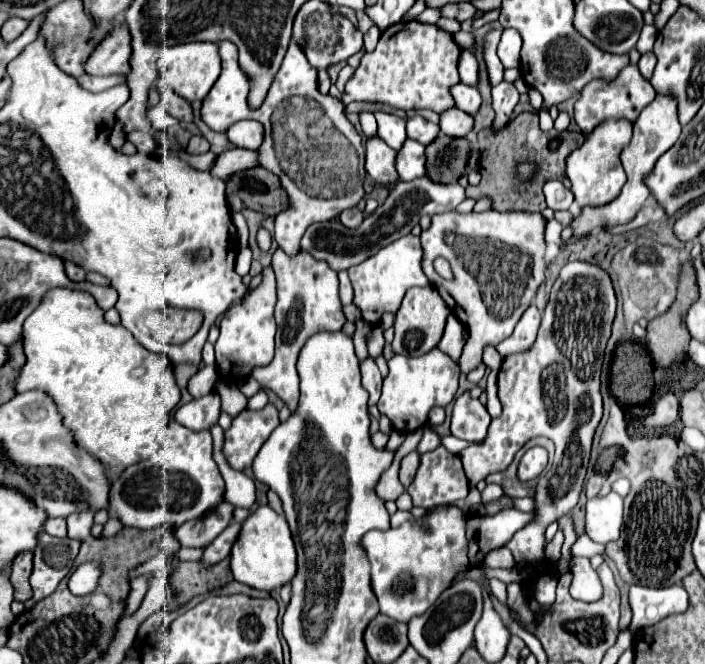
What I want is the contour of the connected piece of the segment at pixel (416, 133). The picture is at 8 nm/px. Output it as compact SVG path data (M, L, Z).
M420 115L406 119L406 135L420 141L422 145L428 145L430 139L434 139L438 133L440 133L440 127L422 119Z

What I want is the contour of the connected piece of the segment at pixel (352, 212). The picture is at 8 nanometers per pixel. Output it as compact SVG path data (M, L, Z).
M352 207L352 209L346 209L340 213L340 221L346 225L346 227L358 227L364 219L364 213L358 209L358 207Z

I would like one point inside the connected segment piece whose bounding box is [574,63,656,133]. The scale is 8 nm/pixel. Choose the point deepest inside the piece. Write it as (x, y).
(624, 97)

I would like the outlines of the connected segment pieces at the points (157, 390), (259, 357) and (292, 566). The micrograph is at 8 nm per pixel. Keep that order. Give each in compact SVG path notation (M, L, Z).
M56 287L52 291L46 291L46 295L42 297L40 305L34 309L34 313L26 319L24 323L24 355L26 355L26 363L20 369L20 375L14 381L14 391L16 393L24 393L24 391L44 391L46 395L52 397L54 405L58 407L58 413L62 415L62 425L72 433L74 441L78 447L82 447L84 451L88 451L92 457L100 459L100 463L104 463L106 467L106 475L108 479L116 479L126 467L148 459L156 449L156 435L160 429L164 429L168 425L168 417L174 411L174 407L180 401L180 389L176 385L174 379L174 369L170 359L164 353L152 353L146 351L144 347L140 347L140 343L132 337L132 333L128 329L124 329L122 325L110 325L104 319L104 311L96 305L96 301L92 299L92 295L88 295L86 291L76 291L76 289L64 289L64 287Z
M264 267L262 269L262 283L252 289L252 293L240 301L240 303L234 303L224 315L222 315L222 321L220 321L220 337L216 341L216 369L218 369L218 379L224 381L224 383L232 383L232 385L238 385L240 381L244 381L248 377L248 373L254 369L254 367L264 367L272 361L274 357L274 335L276 335L276 321L274 321L274 303L276 303L276 279L274 279L274 271L272 267Z
M268 505L254 509L242 523L240 535L232 545L230 569L236 581L262 591L272 591L274 587L290 583L292 575L296 575L296 549L284 515L278 515Z

